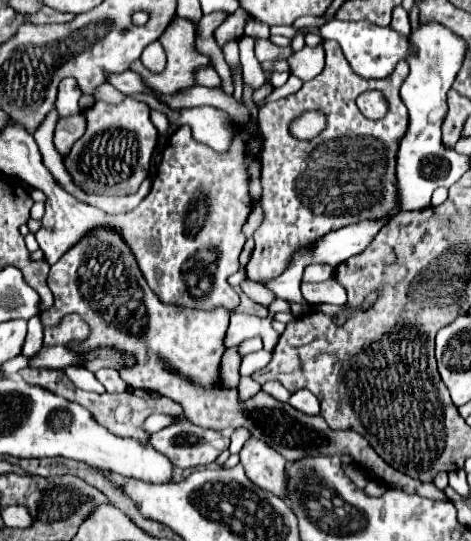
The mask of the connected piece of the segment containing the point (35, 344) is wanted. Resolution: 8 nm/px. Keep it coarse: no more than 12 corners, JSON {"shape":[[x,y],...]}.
{"shape":[[38,317],[28,321],[28,335],[20,353],[26,357],[42,347],[42,333]]}

